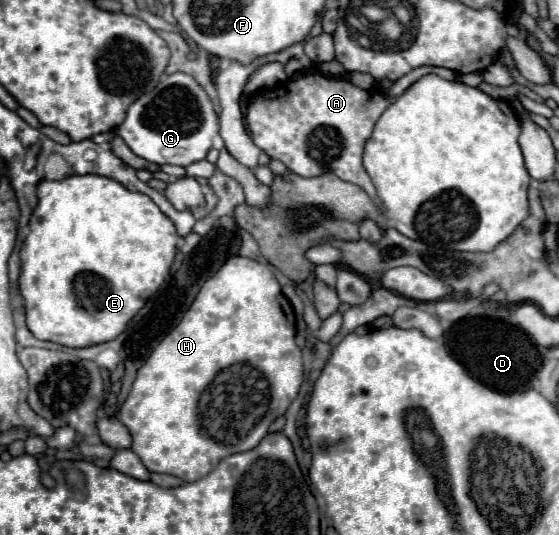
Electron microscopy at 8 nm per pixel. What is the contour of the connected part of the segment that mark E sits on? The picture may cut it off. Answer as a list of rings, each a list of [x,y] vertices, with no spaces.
[[[73,174],[63,180],[41,180],[37,186],[37,196],[39,196],[39,204],[31,216],[31,222],[29,222],[31,232],[25,238],[23,248],[20,248],[19,252],[21,260],[19,291],[25,300],[27,328],[39,340],[49,340],[49,342],[69,346],[69,348],[85,348],[85,346],[115,340],[127,328],[131,318],[145,306],[145,300],[153,292],[157,292],[157,288],[163,284],[165,276],[169,274],[169,268],[171,268],[173,258],[177,254],[177,238],[179,238],[173,222],[155,206],[155,202],[149,196],[145,196],[141,192],[131,192],[123,184],[119,184],[117,180],[105,178],[105,176],[95,176],[95,174],[85,174],[85,176]]]

